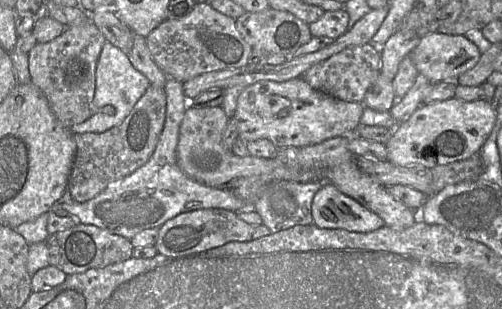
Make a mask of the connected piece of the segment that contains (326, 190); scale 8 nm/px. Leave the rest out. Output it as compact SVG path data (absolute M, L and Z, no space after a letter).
M331 183L324 184L316 192L311 211L313 224L319 228L371 232L385 225L376 213L342 193Z

